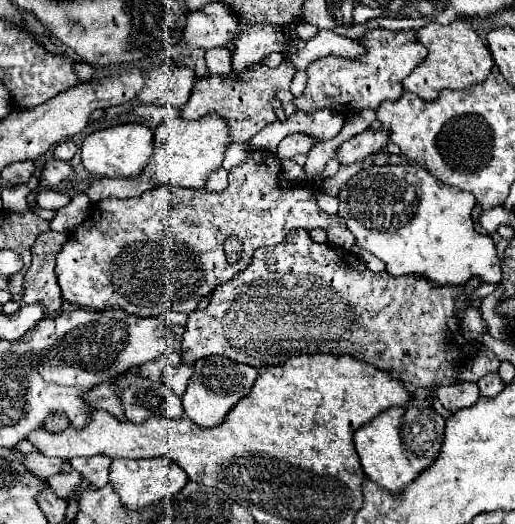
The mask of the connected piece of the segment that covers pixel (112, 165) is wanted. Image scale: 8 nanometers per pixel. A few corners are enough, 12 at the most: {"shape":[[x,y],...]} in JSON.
{"shape":[[143,124],[97,130],[81,162],[93,176],[137,176],[153,154]]}

